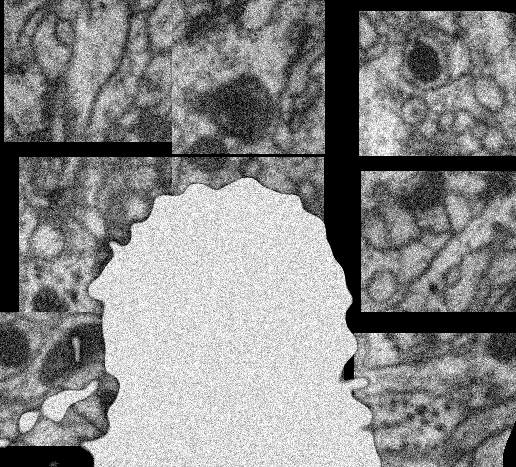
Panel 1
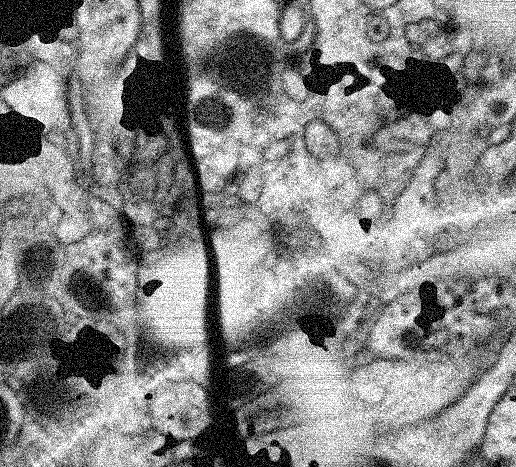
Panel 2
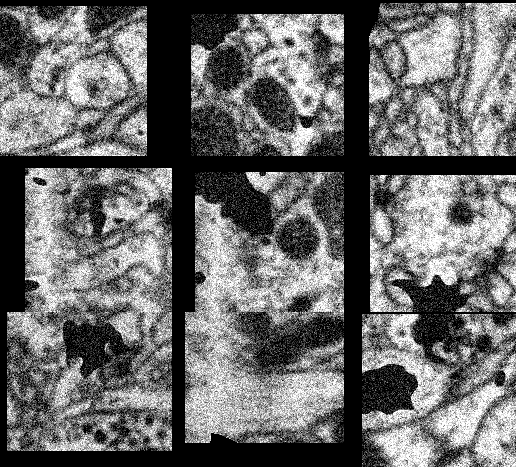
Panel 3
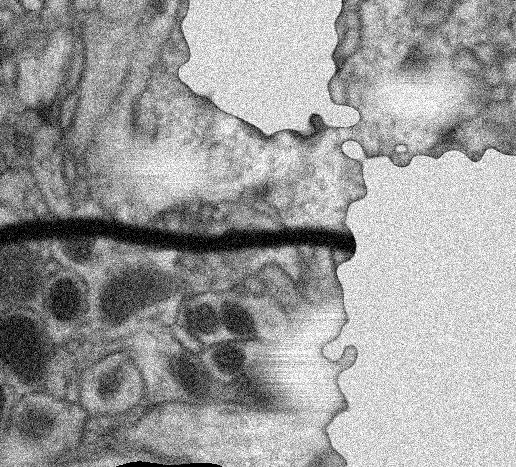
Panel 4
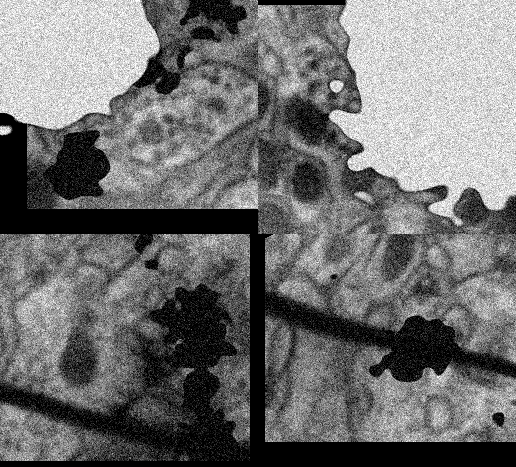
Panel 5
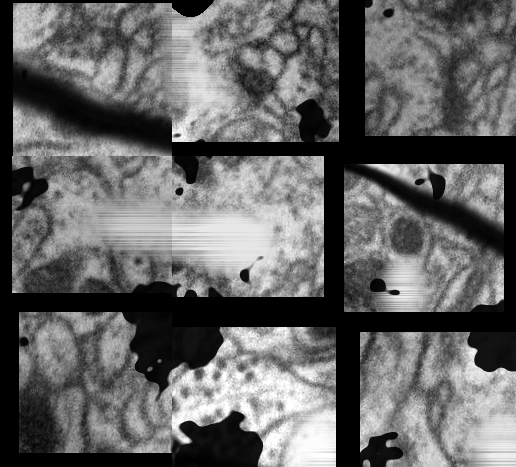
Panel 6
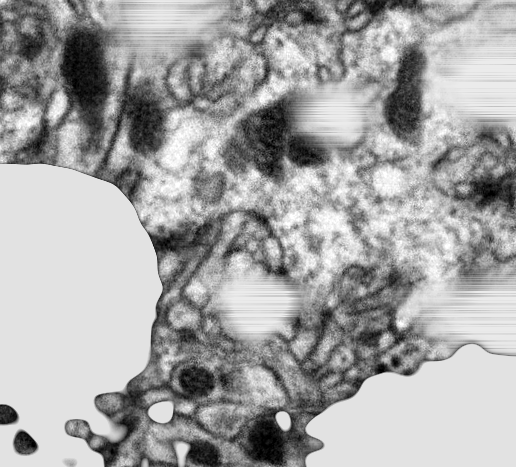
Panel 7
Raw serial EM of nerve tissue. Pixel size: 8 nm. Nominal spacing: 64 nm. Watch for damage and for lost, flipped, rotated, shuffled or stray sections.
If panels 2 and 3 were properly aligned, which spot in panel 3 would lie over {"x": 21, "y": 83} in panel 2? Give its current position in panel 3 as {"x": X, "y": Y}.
{"x": 419, "y": 31}

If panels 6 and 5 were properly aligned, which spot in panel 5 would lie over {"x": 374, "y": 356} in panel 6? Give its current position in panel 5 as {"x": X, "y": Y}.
{"x": 295, "y": 365}

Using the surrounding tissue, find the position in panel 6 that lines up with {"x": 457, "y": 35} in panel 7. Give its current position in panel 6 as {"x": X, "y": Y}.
{"x": 218, "y": 13}

